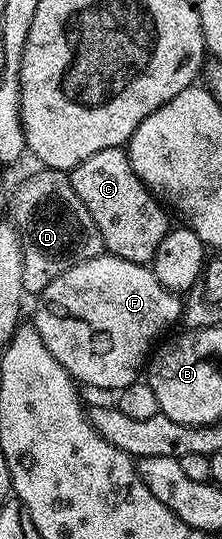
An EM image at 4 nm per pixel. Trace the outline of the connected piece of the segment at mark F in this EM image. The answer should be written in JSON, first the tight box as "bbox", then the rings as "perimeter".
{"bbox":[31,253,183,393],"perimeter":[[[102,253],[94,259],[76,263],[55,277],[55,281],[41,291],[39,302],[41,304],[34,309],[31,323],[39,337],[43,337],[43,345],[47,345],[51,357],[55,357],[55,361],[59,361],[78,384],[86,383],[101,391],[116,393],[138,382],[155,344],[170,330],[168,327],[173,322],[176,324],[180,320],[183,299],[178,292],[168,291],[146,264],[123,261]]]}

